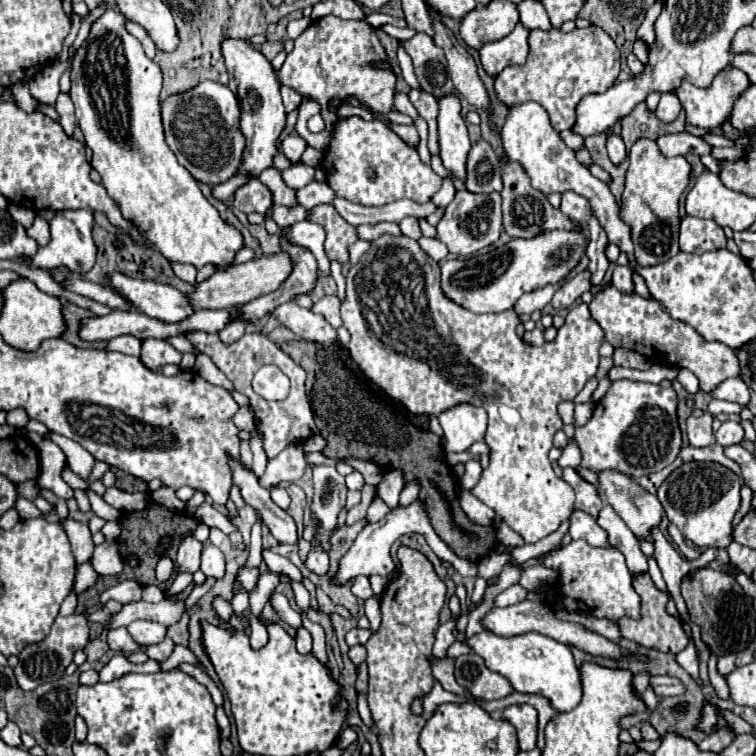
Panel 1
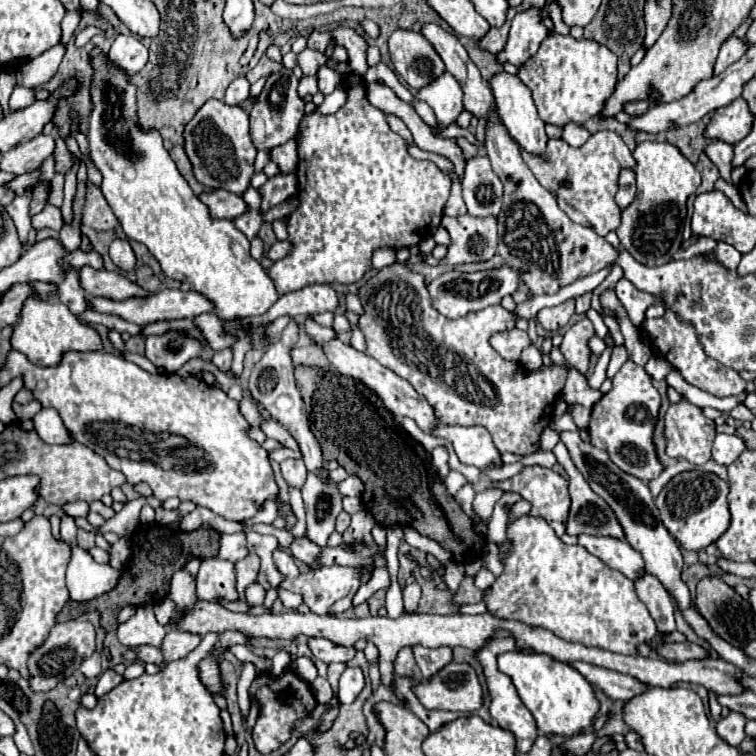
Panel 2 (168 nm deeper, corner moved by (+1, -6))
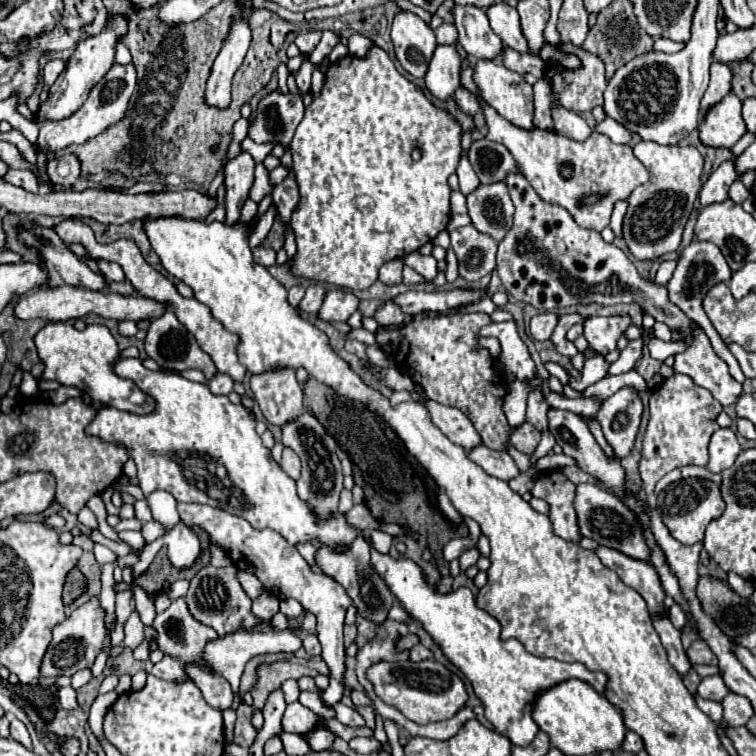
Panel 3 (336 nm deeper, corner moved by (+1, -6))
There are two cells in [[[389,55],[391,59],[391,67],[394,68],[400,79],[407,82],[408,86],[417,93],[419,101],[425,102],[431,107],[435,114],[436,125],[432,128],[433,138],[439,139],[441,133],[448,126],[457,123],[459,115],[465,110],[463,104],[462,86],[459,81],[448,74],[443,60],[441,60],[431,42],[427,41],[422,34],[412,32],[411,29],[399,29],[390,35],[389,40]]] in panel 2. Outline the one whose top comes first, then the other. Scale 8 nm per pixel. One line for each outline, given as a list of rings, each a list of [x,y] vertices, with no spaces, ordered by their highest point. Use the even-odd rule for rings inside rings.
[[[409,28],[396,30],[390,35],[388,44],[391,67],[397,71],[400,79],[407,82],[413,92],[429,86],[431,82],[435,82],[446,71],[443,60],[437,54],[431,42],[418,32],[412,32]]]
[[[444,71],[435,82],[425,86],[417,93],[419,101],[425,102],[435,114],[436,125],[432,128],[433,138],[439,139],[448,126],[457,123],[459,115],[465,110],[462,86],[459,81]]]

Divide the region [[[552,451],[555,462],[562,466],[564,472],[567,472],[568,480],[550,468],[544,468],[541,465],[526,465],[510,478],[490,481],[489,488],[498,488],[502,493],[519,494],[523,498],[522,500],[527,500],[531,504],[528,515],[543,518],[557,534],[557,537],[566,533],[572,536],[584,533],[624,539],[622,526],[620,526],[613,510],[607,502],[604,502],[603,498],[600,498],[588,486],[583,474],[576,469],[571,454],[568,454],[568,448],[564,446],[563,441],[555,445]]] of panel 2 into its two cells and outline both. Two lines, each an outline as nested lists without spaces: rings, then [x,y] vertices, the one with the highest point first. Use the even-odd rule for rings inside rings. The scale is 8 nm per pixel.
[[[560,441],[555,445],[555,448],[553,448],[552,451],[555,462],[562,466],[564,472],[567,472],[567,476],[569,477],[568,492],[571,499],[571,505],[568,514],[566,533],[572,536],[578,536],[579,534],[584,533],[624,539],[622,526],[620,526],[613,510],[611,510],[607,502],[604,502],[603,498],[600,498],[599,495],[595,494],[595,492],[591,490],[591,487],[588,486],[587,480],[585,480],[583,474],[576,469],[571,454],[568,454],[568,448],[567,446],[564,446],[563,441]]]
[[[526,465],[514,476],[503,480],[490,481],[490,484],[489,488],[498,488],[502,493],[513,492],[519,494],[523,498],[522,500],[527,500],[531,504],[531,509],[528,510],[529,516],[543,518],[557,534],[557,537],[566,534],[571,499],[568,492],[568,480],[565,477],[541,465]]]

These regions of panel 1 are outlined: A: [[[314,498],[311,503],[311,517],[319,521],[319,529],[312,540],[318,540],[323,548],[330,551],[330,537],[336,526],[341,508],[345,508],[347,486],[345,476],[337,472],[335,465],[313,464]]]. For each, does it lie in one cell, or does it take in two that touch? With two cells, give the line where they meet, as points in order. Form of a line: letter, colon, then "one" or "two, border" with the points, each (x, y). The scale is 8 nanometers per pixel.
A: one

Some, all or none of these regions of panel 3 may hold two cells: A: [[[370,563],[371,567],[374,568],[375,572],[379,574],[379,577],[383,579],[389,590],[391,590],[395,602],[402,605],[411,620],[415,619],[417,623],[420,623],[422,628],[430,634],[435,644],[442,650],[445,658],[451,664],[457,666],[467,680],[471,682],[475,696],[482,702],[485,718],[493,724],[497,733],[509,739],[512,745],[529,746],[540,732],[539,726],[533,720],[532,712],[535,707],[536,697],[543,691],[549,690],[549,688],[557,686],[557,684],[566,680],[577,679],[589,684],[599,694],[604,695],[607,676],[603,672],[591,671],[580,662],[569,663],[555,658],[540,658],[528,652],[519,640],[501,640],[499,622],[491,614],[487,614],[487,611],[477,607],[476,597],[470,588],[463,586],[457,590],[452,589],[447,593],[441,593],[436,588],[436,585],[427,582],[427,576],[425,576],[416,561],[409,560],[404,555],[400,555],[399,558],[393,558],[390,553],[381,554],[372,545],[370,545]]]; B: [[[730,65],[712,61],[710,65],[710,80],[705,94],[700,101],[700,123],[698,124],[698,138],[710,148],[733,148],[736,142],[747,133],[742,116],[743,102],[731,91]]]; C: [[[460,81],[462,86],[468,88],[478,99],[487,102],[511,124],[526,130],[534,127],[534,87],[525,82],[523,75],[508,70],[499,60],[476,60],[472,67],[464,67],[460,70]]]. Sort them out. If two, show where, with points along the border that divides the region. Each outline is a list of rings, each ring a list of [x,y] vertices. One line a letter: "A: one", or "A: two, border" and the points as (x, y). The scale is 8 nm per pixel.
A: one
B: two, border (731, 92), (729, 91), (718, 101), (701, 120)
C: two, border (473, 66), (472, 81), (476, 87), (477, 95)

